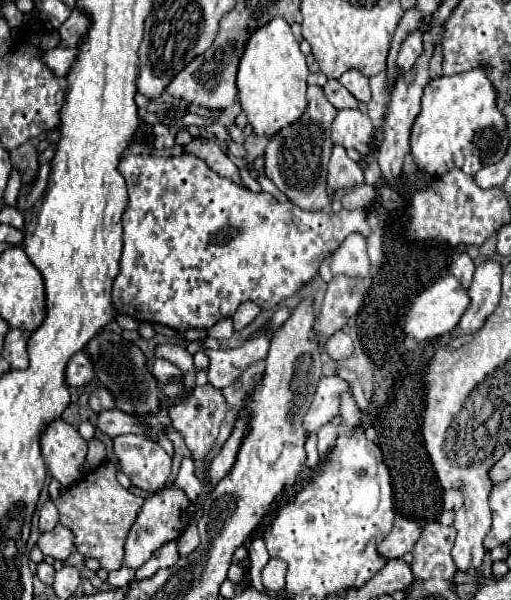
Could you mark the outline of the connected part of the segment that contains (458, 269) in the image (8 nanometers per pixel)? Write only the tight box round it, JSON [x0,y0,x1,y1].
[450,253,476,287]

